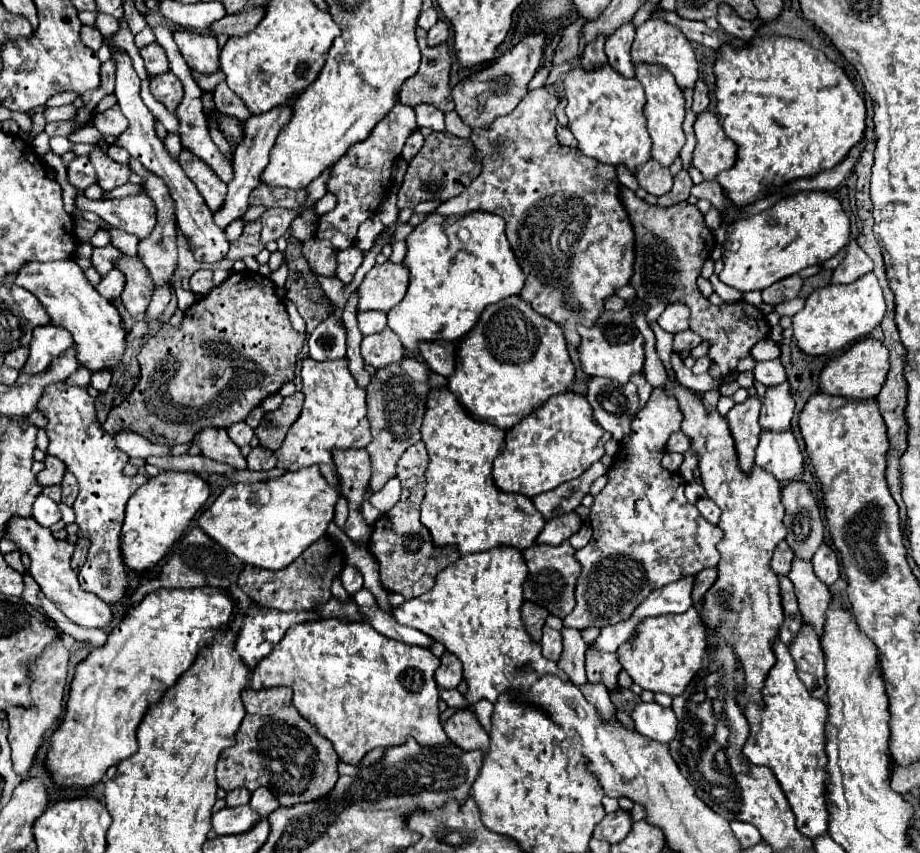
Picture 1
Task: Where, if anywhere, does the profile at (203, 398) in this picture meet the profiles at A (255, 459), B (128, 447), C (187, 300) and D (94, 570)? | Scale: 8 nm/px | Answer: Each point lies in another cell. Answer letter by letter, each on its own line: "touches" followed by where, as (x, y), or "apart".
A: apart
B: touches (143, 437)
C: touches (190, 305)
D: touches (106, 431)

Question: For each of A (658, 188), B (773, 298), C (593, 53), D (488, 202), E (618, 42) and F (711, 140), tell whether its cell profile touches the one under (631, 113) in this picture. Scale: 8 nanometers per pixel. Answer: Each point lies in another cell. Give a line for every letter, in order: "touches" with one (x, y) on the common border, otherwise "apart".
A: touches (642, 165)
B: apart
C: touches (591, 70)
D: touches (594, 160)
E: touches (619, 72)
F: apart

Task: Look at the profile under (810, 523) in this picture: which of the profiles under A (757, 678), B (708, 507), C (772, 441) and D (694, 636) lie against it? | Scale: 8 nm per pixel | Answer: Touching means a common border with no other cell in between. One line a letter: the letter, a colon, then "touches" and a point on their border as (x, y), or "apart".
A: touches (784, 512)
B: apart
C: touches (791, 481)
D: apart

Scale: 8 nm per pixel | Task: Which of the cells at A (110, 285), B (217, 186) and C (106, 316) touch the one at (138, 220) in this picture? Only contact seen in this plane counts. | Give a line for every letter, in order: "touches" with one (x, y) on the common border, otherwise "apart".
A: apart
B: apart
C: apart

